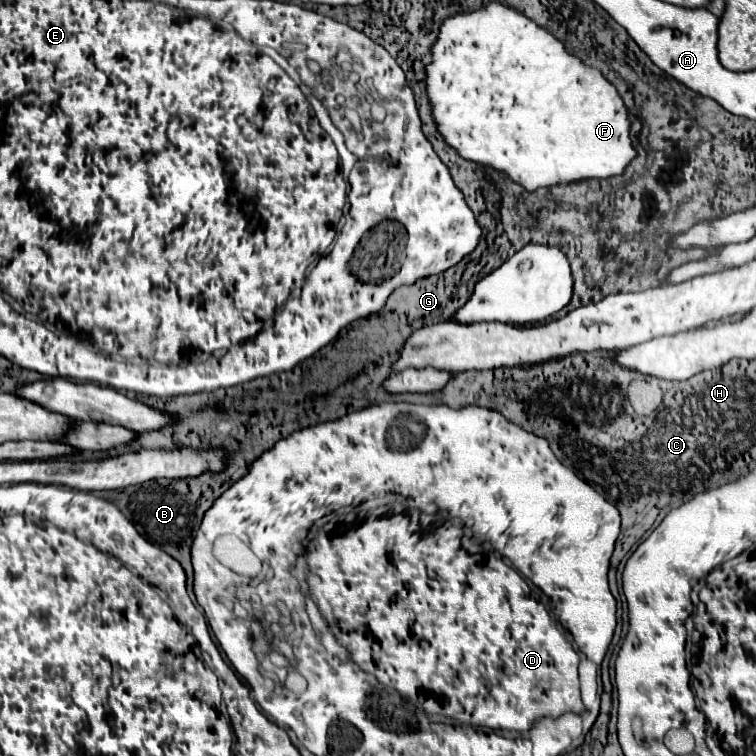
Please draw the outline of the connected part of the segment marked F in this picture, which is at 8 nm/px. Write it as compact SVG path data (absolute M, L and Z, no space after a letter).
M489 3L485 9L475 11L475 13L459 13L455 17L449 17L441 25L441 33L437 37L437 43L433 45L433 61L427 65L427 93L429 101L433 105L433 117L437 123L437 129L445 137L445 141L459 151L461 157L475 161L479 165L487 165L499 171L505 171L515 183L523 185L527 191L535 191L537 187L551 187L557 183L571 183L579 179L605 179L613 175L621 175L623 169L629 165L629 161L637 155L635 149L631 147L629 139L629 111L615 91L615 87L593 67L583 65L577 57L569 55L549 31L537 27L531 19L527 19L523 13L517 13L511 7L505 7L501 3Z

